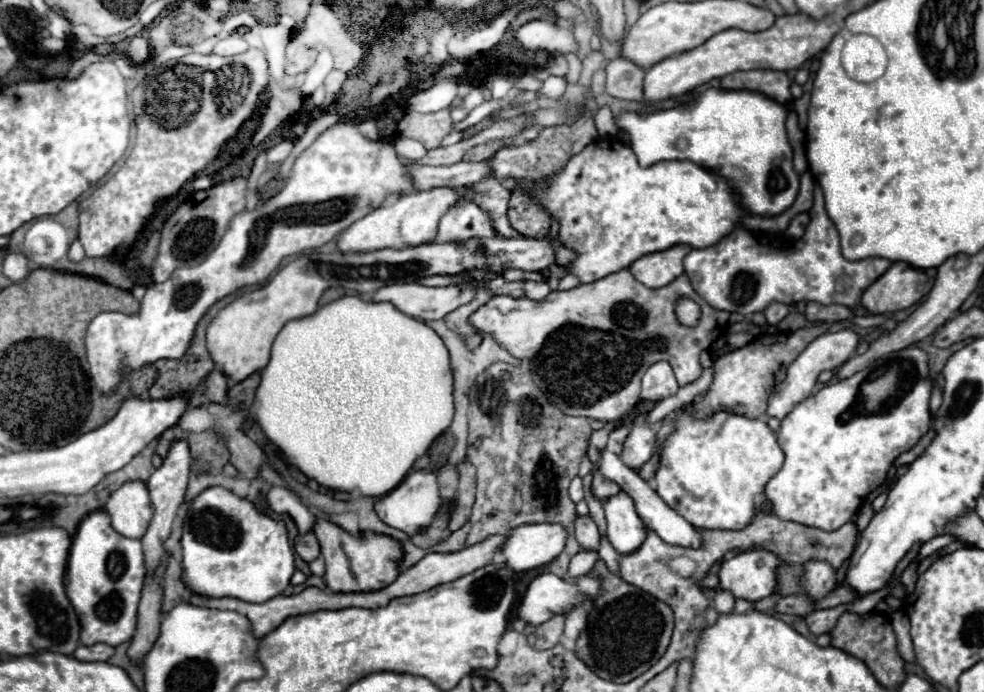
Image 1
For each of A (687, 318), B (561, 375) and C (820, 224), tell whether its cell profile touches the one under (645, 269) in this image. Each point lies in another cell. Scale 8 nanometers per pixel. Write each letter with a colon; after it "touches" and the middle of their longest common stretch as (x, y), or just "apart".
A: apart
B: touches (651, 286)
C: touches (684, 259)

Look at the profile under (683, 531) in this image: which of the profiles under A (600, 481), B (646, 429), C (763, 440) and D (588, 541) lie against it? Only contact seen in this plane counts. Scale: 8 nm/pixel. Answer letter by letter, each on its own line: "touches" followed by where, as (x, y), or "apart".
A: touches (612, 480)
B: touches (626, 464)
C: touches (674, 509)
D: apart

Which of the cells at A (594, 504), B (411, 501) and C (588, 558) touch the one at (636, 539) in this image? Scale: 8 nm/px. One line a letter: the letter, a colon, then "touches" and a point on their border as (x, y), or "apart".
A: touches (605, 518)
B: apart
C: apart

